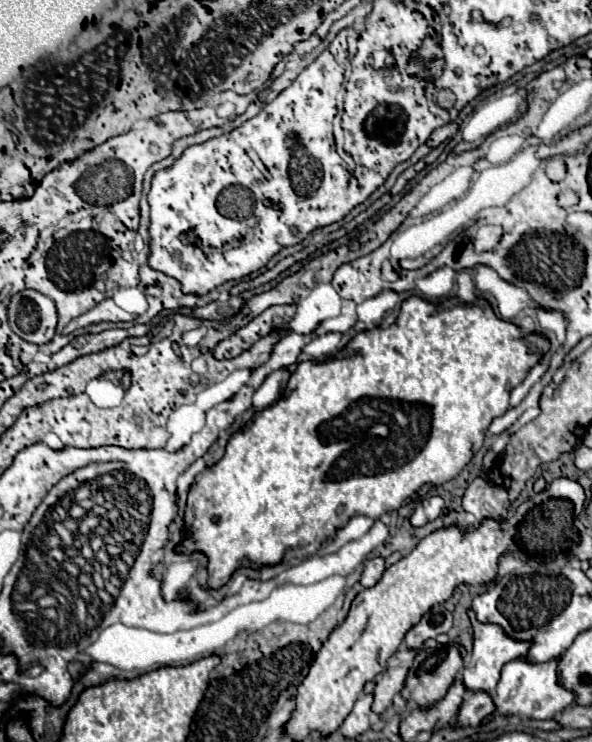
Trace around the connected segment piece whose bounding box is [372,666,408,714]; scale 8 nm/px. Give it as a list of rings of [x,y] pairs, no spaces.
[[[408,666],[390,668],[378,678],[376,688],[374,688],[374,704],[372,704],[372,710],[376,714],[382,714],[390,706],[392,696],[400,694],[402,682],[406,682],[406,670],[408,670]]]

